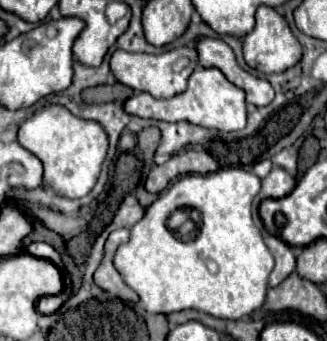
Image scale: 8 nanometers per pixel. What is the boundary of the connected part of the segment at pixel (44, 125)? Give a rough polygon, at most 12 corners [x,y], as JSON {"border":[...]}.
{"border":[[58,104],[24,120],[18,142],[64,198],[94,188],[108,150],[98,122]]}

